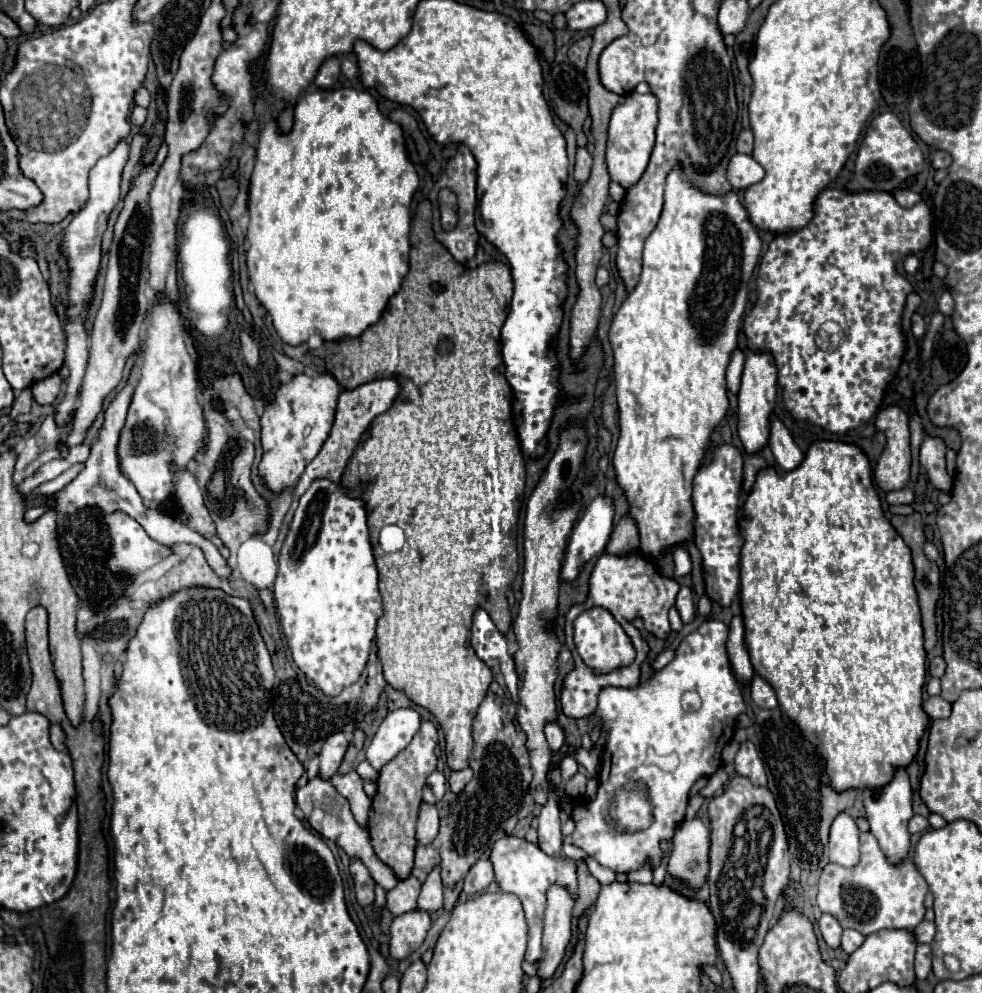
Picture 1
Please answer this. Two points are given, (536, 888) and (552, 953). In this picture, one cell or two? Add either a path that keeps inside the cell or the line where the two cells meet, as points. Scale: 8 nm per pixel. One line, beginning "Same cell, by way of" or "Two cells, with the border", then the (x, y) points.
Two cells, with the border (536, 965), (543, 953), (542, 931), (549, 888), (552, 885), (562, 886), (574, 901)

